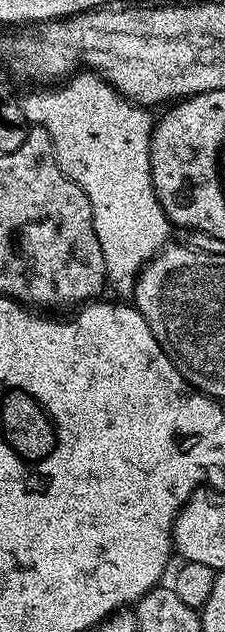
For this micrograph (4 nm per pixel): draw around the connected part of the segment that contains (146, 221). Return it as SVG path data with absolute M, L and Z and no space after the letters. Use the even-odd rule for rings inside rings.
M88 70L78 71L56 86L45 86L42 92L29 92L20 97L19 103L30 125L47 130L55 146L55 154L63 174L87 194L91 202L91 218L95 226L95 238L99 238L99 250L103 250L105 274L118 297L132 297L133 287L141 269L170 243L171 225L163 206L156 200L155 186L151 182L151 138L155 116L148 107L134 104L119 95L105 77Z

